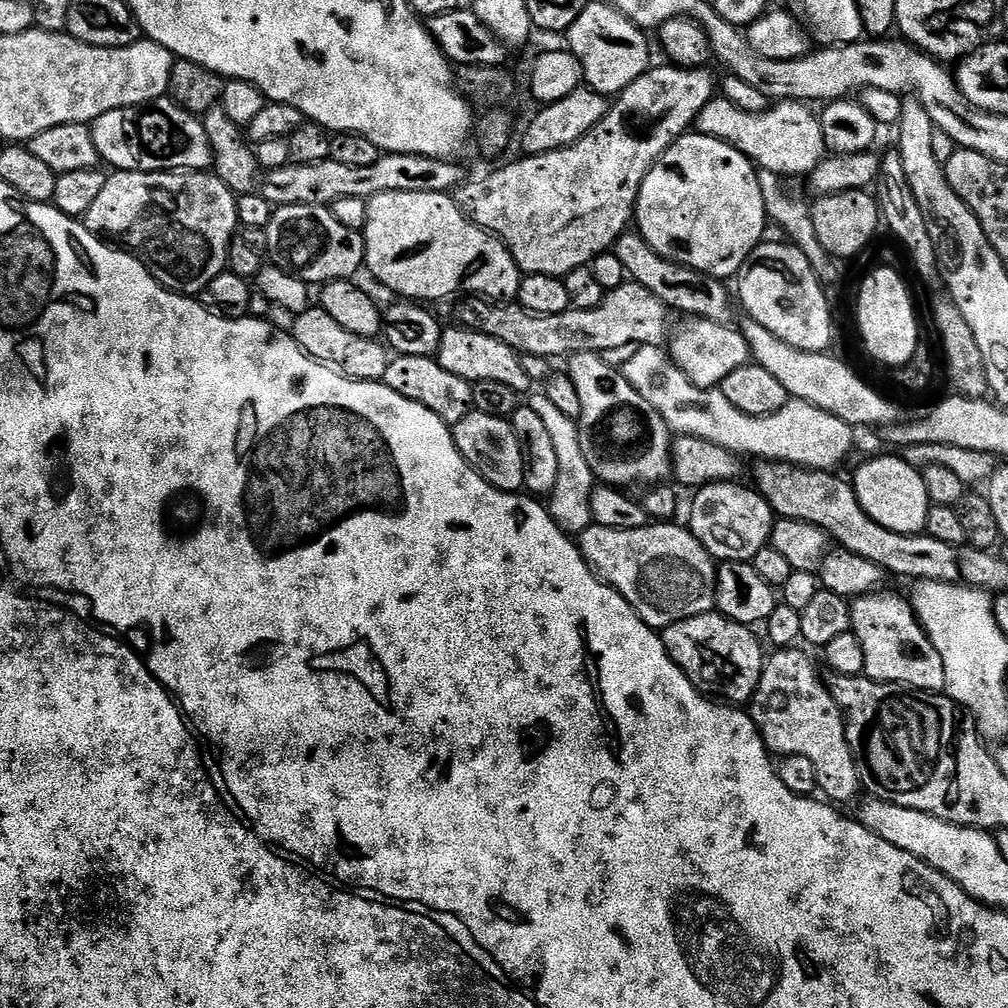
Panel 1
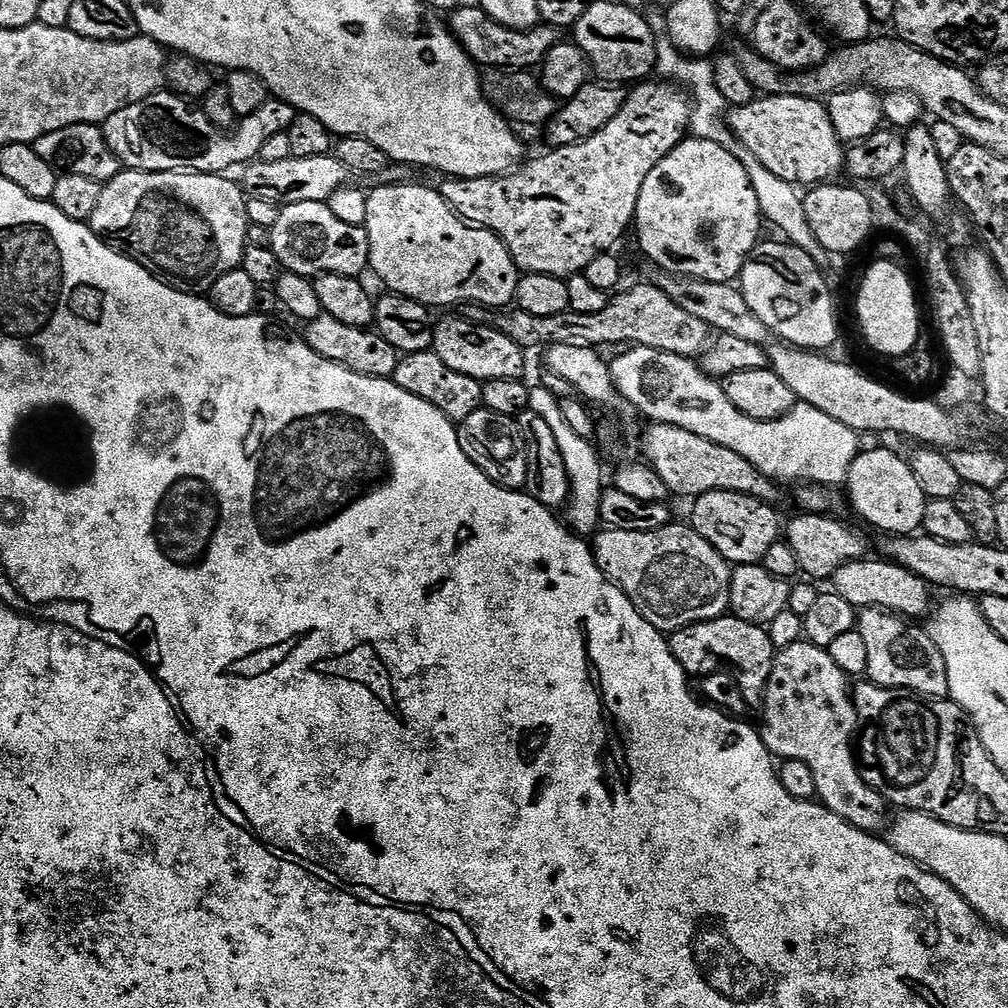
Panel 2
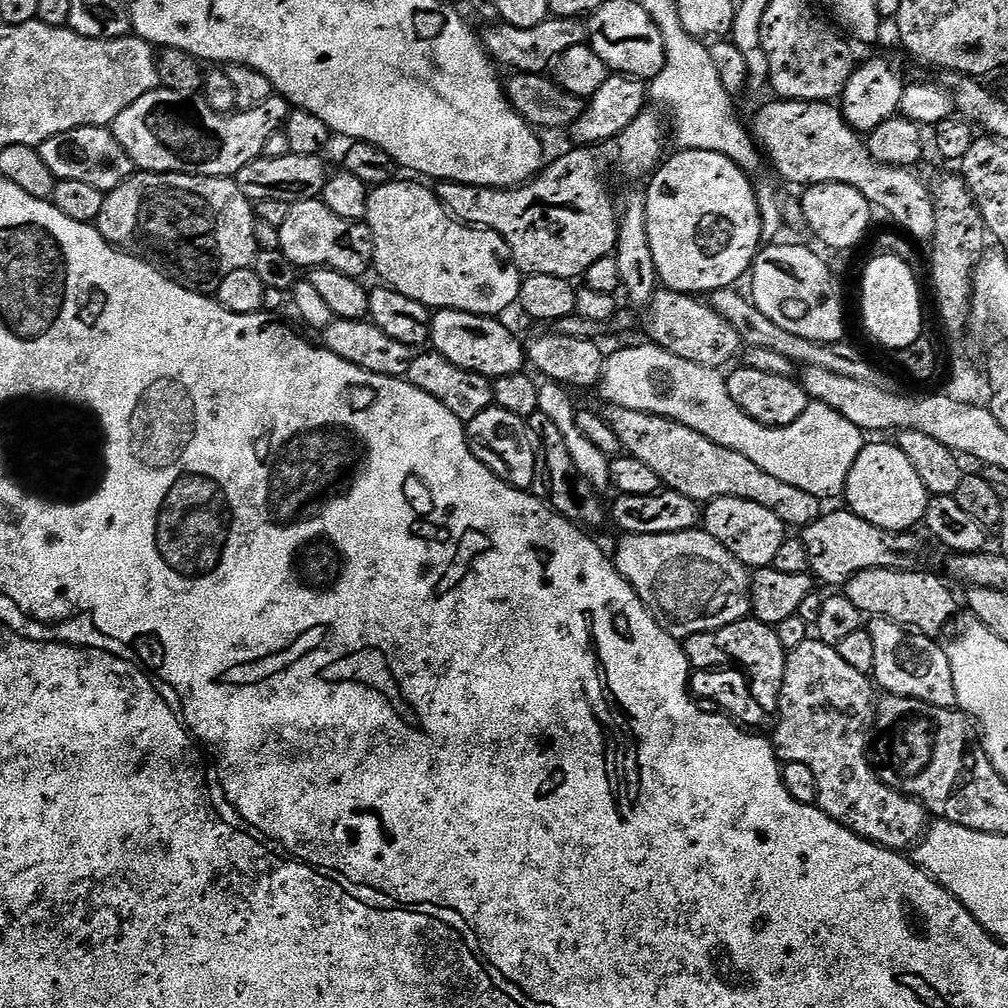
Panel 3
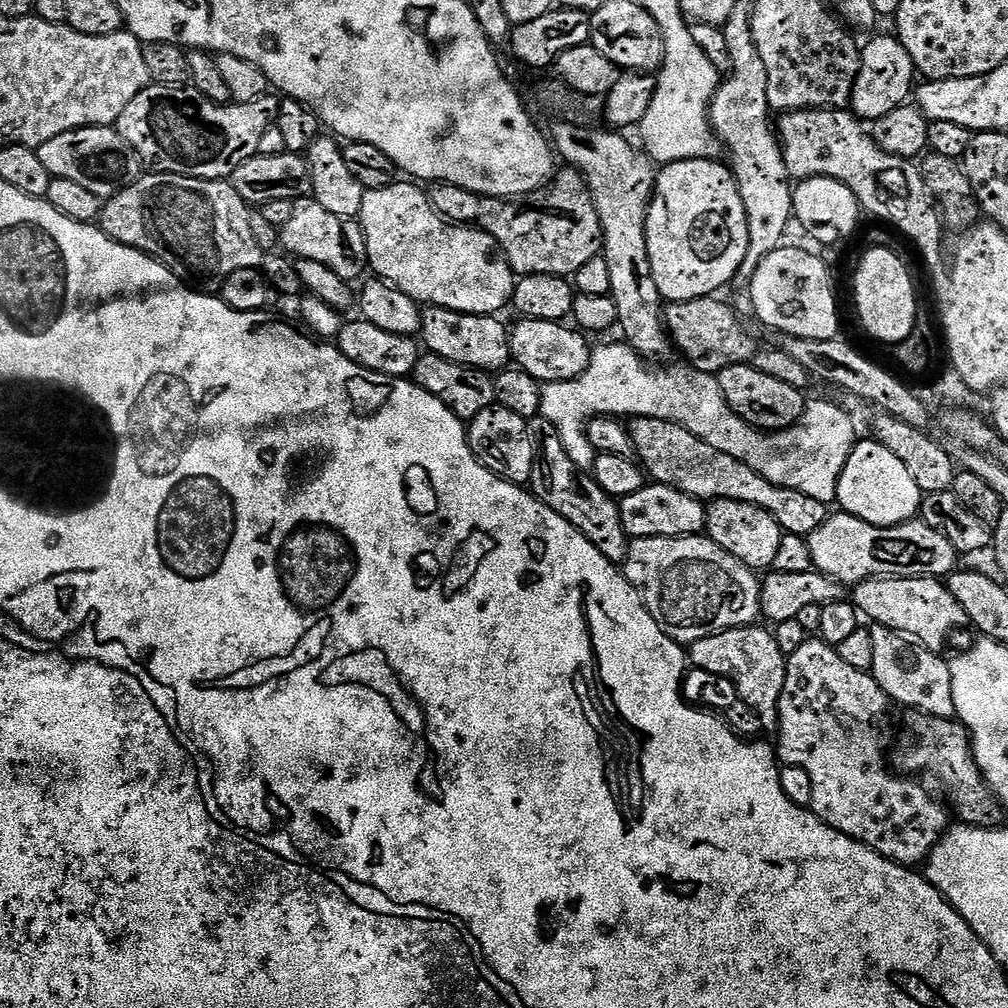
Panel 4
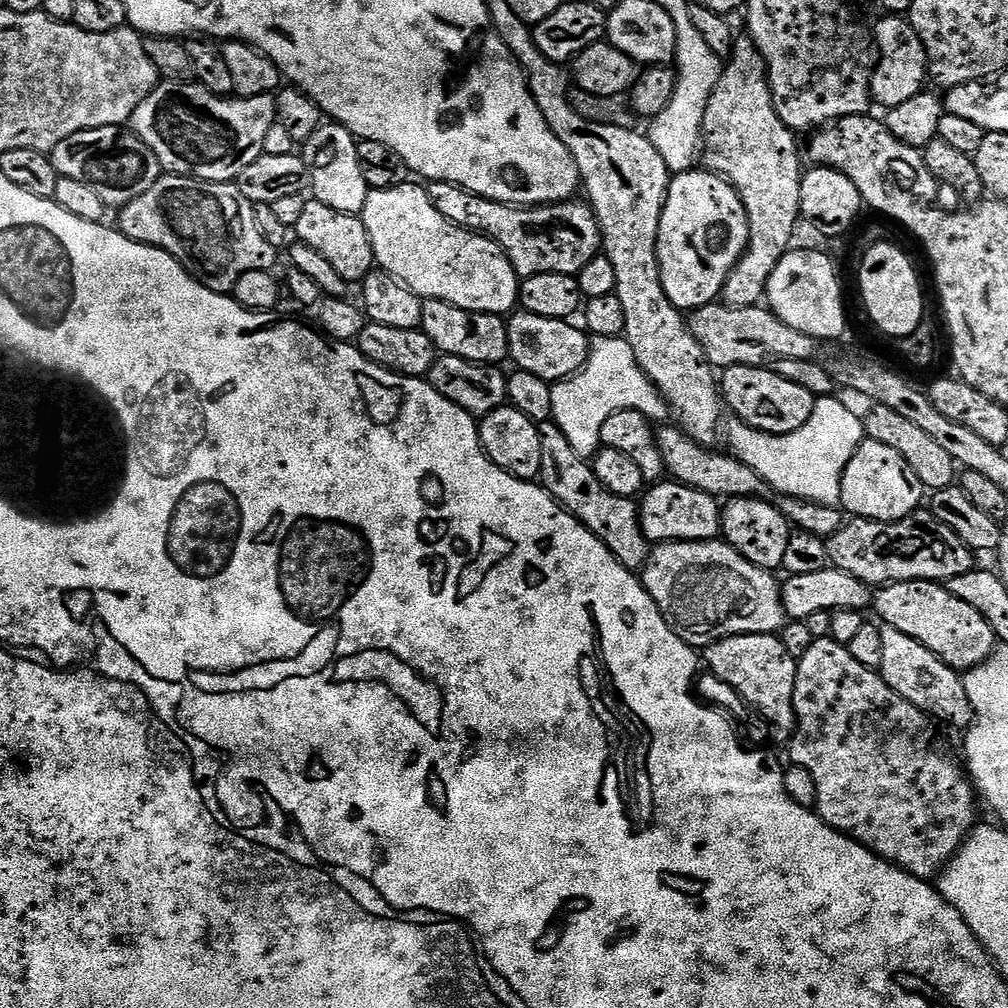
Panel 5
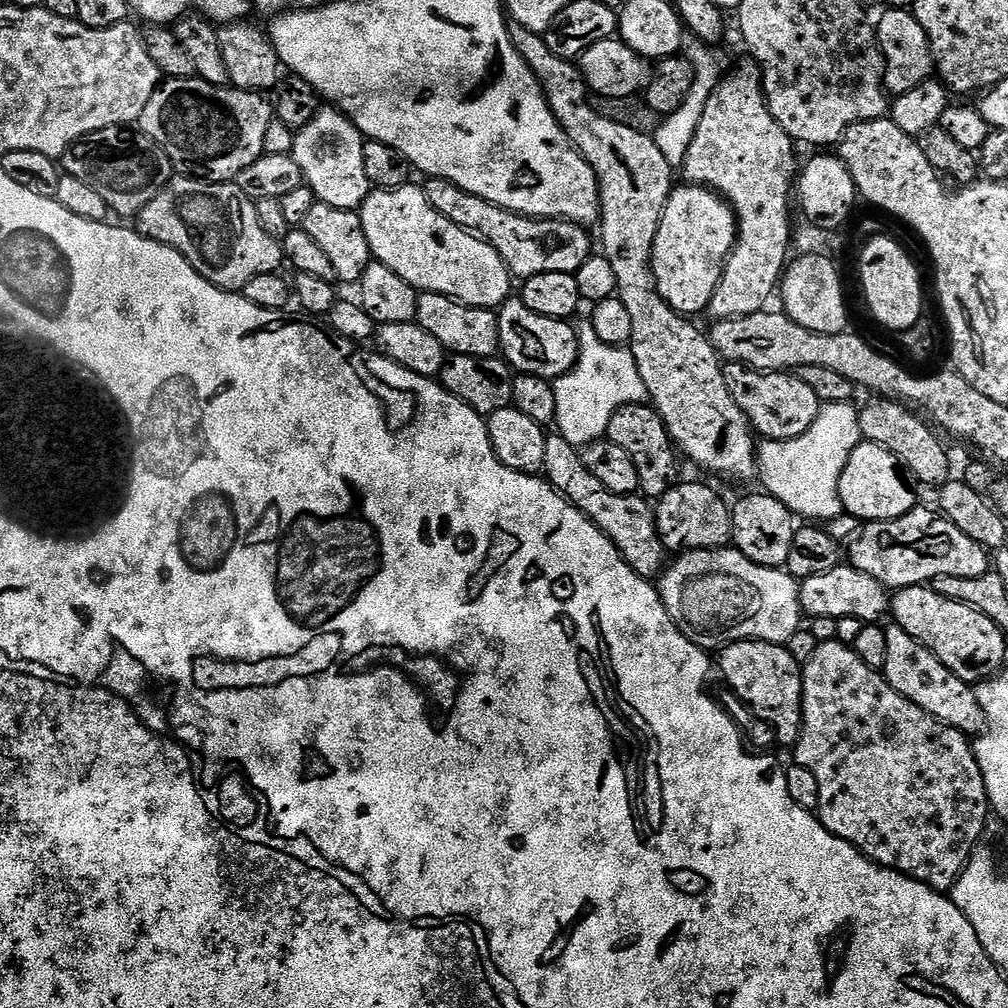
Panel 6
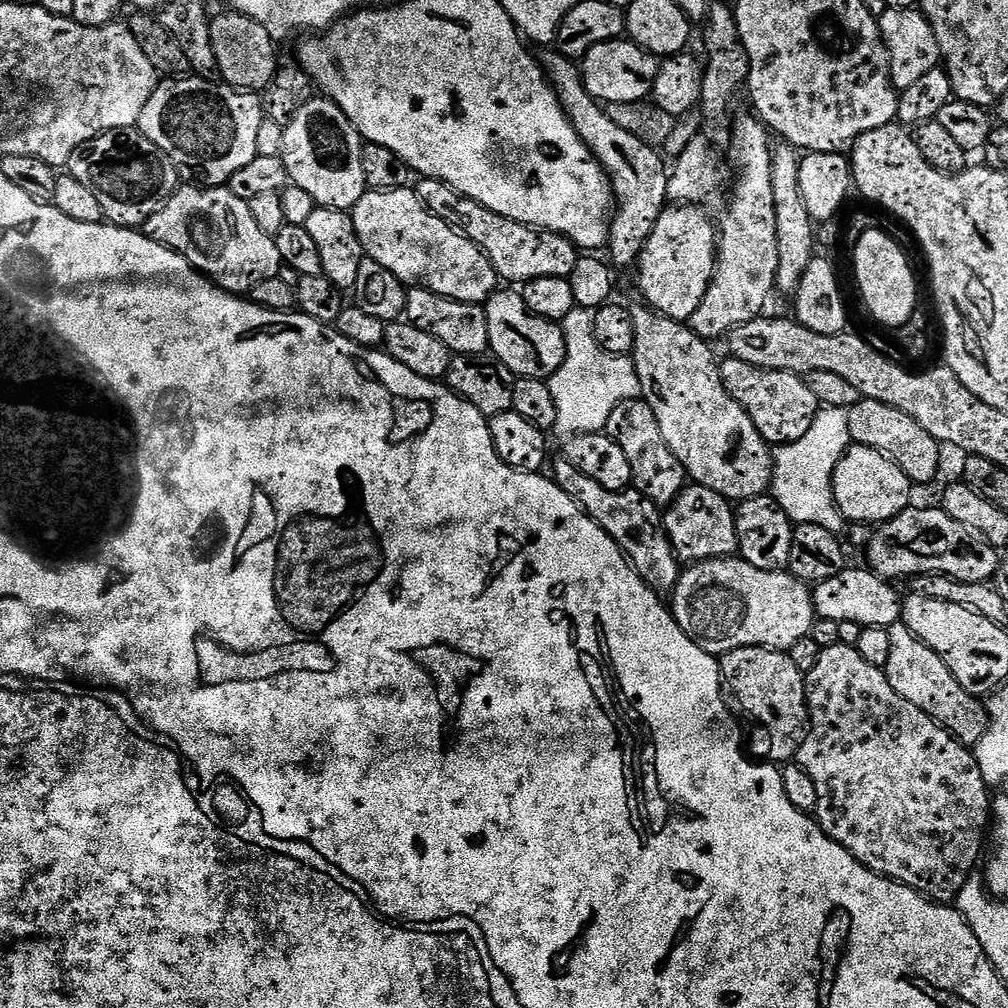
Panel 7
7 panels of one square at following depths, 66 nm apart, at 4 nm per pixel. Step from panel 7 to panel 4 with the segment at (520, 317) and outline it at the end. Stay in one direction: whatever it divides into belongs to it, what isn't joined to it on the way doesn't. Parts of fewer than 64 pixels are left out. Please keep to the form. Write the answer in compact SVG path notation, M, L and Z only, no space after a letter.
M527 318L519 321L521 324L511 329L510 339L512 342L512 358L519 367L524 369L534 379L544 384L553 384L559 380L573 380L578 378L588 369L588 363L592 361L593 345L588 345L589 337L583 331L575 327L567 328L569 325L555 320L529 320Z

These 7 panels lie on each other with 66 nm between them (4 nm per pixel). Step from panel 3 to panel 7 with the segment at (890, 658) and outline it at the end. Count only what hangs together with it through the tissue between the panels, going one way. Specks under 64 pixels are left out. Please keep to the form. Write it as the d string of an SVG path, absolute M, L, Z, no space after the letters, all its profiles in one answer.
M897 622L888 629L890 634L890 662L883 668L888 676L890 686L906 698L906 702L914 702L918 710L930 714L937 722L947 728L962 743L974 746L988 733L987 707L977 697L970 695L950 674L946 662L930 646L923 644L902 622Z

